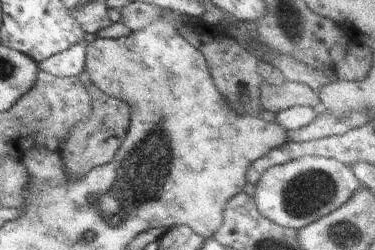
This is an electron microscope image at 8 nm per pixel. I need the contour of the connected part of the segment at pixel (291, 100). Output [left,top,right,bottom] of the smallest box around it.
[259,81,321,112]

